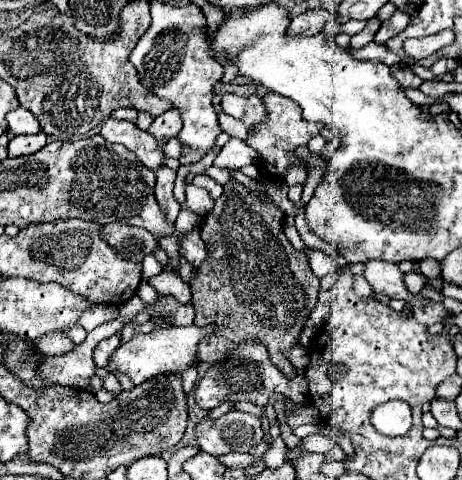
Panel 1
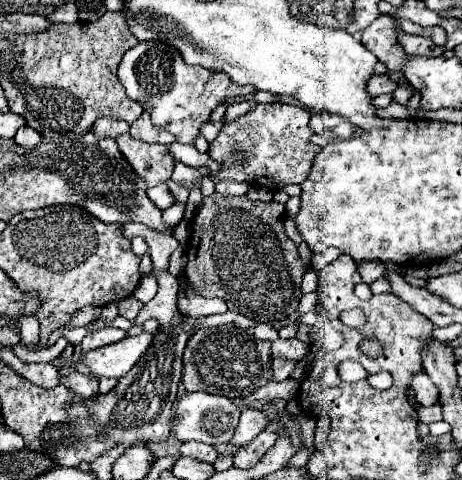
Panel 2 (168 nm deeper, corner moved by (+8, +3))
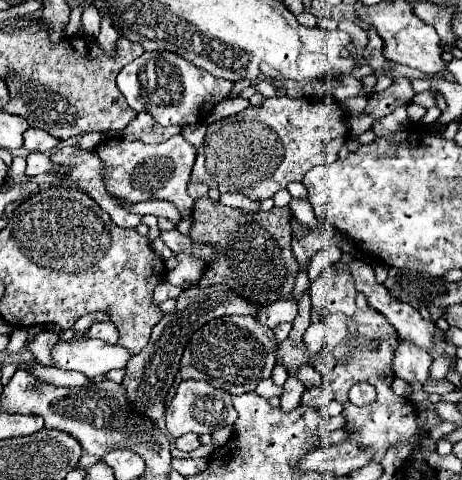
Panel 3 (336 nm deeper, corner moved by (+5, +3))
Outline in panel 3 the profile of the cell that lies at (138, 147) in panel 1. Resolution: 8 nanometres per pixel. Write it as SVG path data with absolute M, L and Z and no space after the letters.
M173 136L163 144L143 144L143 142L127 142L123 138L105 138L95 148L97 156L103 158L103 178L107 190L129 204L143 200L169 200L177 206L183 218L187 218L193 210L193 198L187 194L189 174L195 162L195 148L181 136Z

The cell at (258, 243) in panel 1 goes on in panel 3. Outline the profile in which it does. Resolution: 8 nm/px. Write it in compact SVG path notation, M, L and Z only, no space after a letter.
M207 196L197 200L193 206L193 214L191 214L193 226L189 230L189 236L197 242L209 242L215 244L217 248L223 248L219 252L219 260L207 264L205 274L201 276L199 284L201 286L213 286L213 284L227 284L229 288L235 288L243 298L247 300L255 300L259 304L271 304L277 300L285 300L291 298L293 292L293 284L295 284L295 276L297 276L297 260L291 252L291 238L293 238L293 230L291 230L291 210L285 208L277 208L273 206L269 212L257 212L257 214L245 214L243 210L235 210L229 206L223 206L221 202L211 202Z

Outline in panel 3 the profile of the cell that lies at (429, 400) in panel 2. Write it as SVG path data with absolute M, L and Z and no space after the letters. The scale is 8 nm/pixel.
M399 338L393 364L397 378L425 384L429 380L429 366L431 366L429 352L423 352L421 348L415 348L415 344L407 344L407 340Z

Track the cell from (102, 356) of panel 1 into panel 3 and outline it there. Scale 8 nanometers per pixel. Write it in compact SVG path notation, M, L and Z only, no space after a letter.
M95 322L95 324L89 328L87 336L89 336L89 338L99 338L99 340L103 340L105 344L117 344L117 338L119 338L117 328L115 328L111 322Z

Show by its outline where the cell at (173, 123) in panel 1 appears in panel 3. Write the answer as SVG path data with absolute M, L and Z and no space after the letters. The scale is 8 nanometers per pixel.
M141 112L141 114L135 116L135 120L131 120L127 124L127 128L123 128L121 138L125 138L125 140L141 140L141 142L147 142L147 144L157 144L157 142L169 140L171 136L175 136L179 132L181 132L179 126L163 128L163 126L155 124L151 114Z

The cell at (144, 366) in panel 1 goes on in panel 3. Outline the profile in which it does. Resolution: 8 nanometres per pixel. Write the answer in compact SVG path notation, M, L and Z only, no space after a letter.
M77 336L71 340L59 340L51 346L51 364L61 370L77 370L95 378L115 368L125 368L129 362L129 350L121 346L109 346L101 340Z

